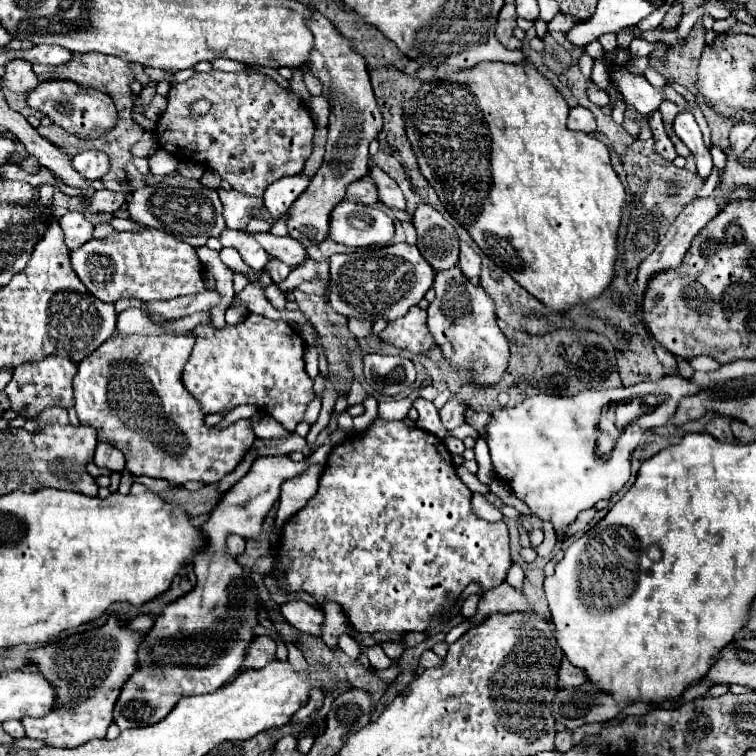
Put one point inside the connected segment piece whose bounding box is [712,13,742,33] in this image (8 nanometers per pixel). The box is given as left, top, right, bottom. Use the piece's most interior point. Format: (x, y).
(721, 25)

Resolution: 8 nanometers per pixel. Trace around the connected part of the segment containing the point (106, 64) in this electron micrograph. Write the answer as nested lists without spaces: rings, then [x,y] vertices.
[[[76,53],[68,63],[54,67],[52,73],[48,73],[46,77],[48,81],[72,81],[76,85],[82,87],[92,87],[92,89],[100,89],[102,93],[110,95],[116,109],[124,111],[124,109],[132,109],[132,89],[130,83],[134,81],[134,71],[132,71],[132,63],[124,61],[120,57],[108,57],[108,55],[100,55],[100,53]]]

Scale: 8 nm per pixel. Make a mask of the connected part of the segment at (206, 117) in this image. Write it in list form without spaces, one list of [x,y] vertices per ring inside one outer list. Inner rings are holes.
[[[210,71],[210,73],[196,73],[184,83],[172,83],[168,93],[166,111],[160,115],[156,125],[156,139],[162,149],[170,151],[180,161],[196,161],[202,165],[210,165],[226,179],[232,189],[248,193],[248,195],[264,195],[266,187],[286,175],[298,175],[304,169],[306,159],[312,153],[312,135],[314,135],[314,121],[304,103],[286,89],[282,89],[274,79],[262,75],[258,71],[240,71],[240,73],[226,73],[226,71]],[[198,99],[210,101],[210,111],[198,115],[192,111],[192,105]]]

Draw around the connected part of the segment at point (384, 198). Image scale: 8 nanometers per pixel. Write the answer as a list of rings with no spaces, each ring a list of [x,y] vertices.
[[[372,167],[370,169],[370,175],[378,187],[378,193],[380,193],[380,201],[386,203],[388,207],[392,209],[400,209],[400,211],[406,211],[406,199],[400,191],[400,187],[396,185],[396,181],[392,181],[382,169],[378,167]]]

